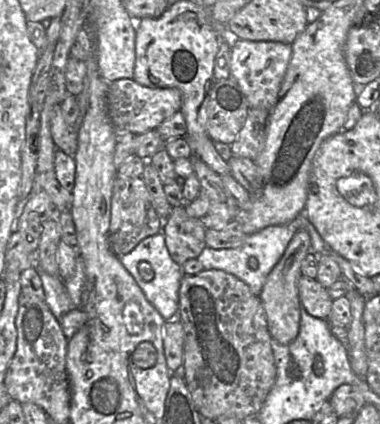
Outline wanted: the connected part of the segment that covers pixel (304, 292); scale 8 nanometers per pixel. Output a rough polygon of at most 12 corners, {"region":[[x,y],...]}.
{"region":[[301,276],[301,306],[327,319],[332,308],[328,290],[315,278]]}

